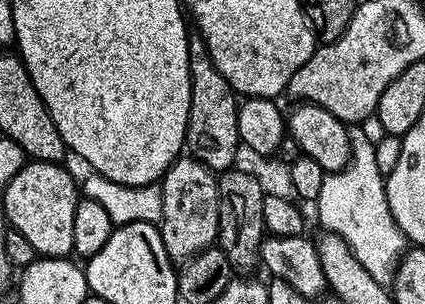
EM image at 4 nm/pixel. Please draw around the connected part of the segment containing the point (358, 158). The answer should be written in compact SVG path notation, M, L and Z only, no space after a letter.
M363 128L351 130L351 159L345 168L330 171L321 184L318 198L320 220L324 231L341 236L361 260L361 268L378 283L388 285L394 279L396 262L407 246L406 238L393 220L389 208L385 176L377 168L375 142L367 139Z

